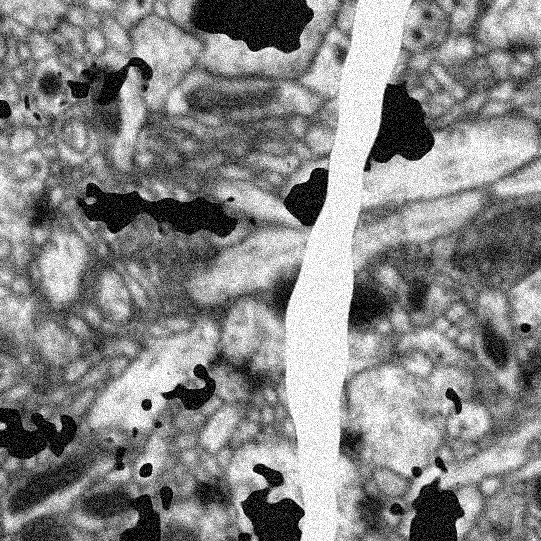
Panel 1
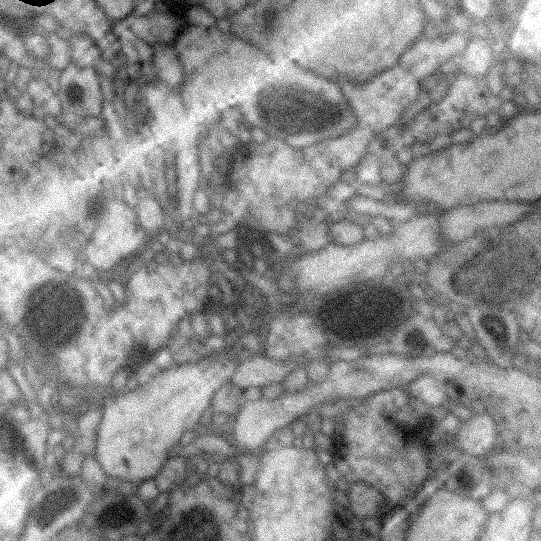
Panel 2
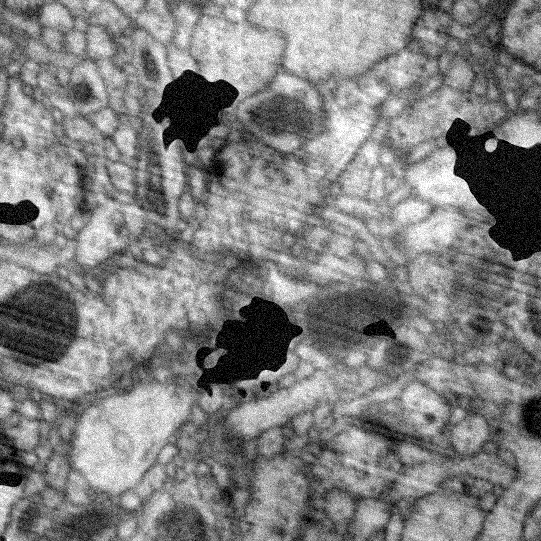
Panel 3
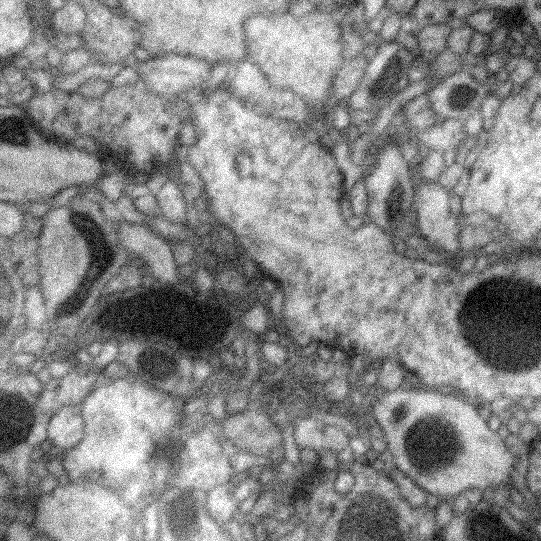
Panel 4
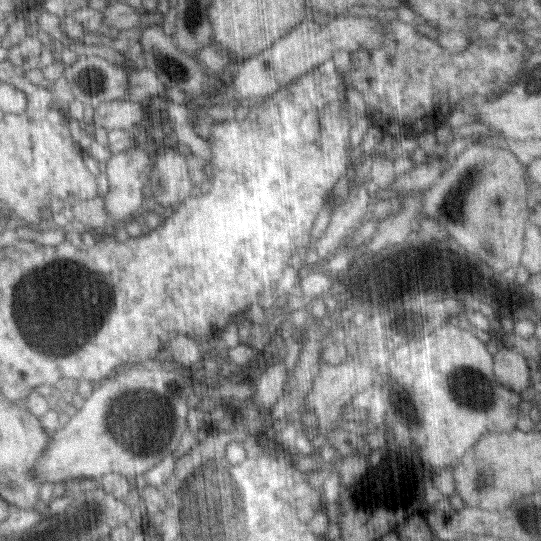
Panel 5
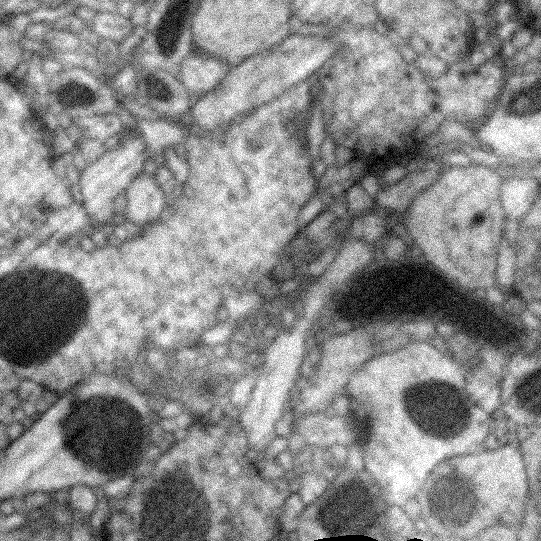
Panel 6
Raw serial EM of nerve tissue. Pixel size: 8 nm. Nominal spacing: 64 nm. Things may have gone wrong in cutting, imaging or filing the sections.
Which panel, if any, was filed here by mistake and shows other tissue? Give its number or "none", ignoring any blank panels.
none

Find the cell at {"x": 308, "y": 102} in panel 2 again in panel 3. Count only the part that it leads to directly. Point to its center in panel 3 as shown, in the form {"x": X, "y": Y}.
{"x": 290, "y": 111}

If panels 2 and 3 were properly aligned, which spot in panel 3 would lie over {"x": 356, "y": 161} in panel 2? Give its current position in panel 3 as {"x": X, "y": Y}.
{"x": 344, "y": 167}

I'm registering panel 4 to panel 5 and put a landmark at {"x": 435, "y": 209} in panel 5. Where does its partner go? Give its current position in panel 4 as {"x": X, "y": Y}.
{"x": 127, "y": 255}

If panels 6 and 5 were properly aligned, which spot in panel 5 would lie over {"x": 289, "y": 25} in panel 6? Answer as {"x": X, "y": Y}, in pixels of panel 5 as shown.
{"x": 309, "y": 9}

